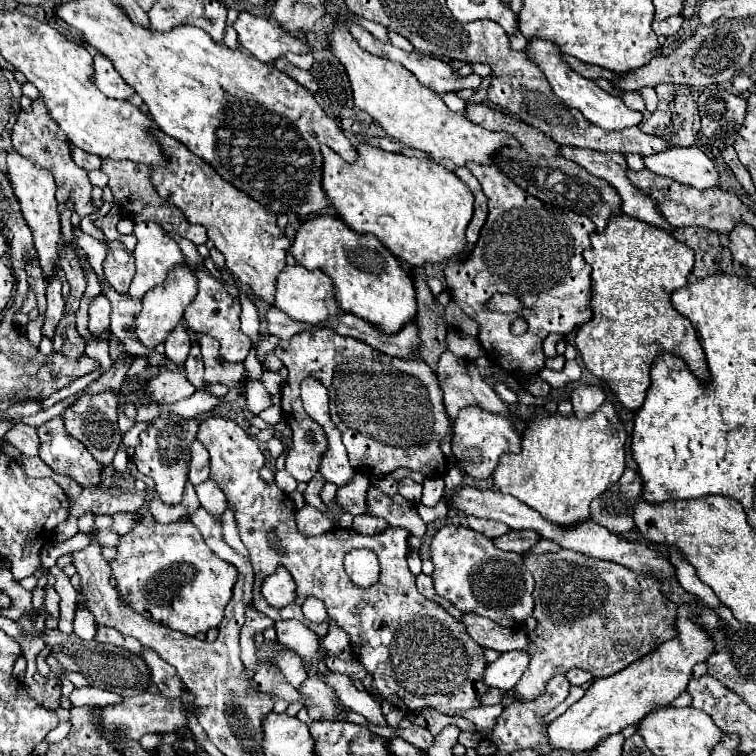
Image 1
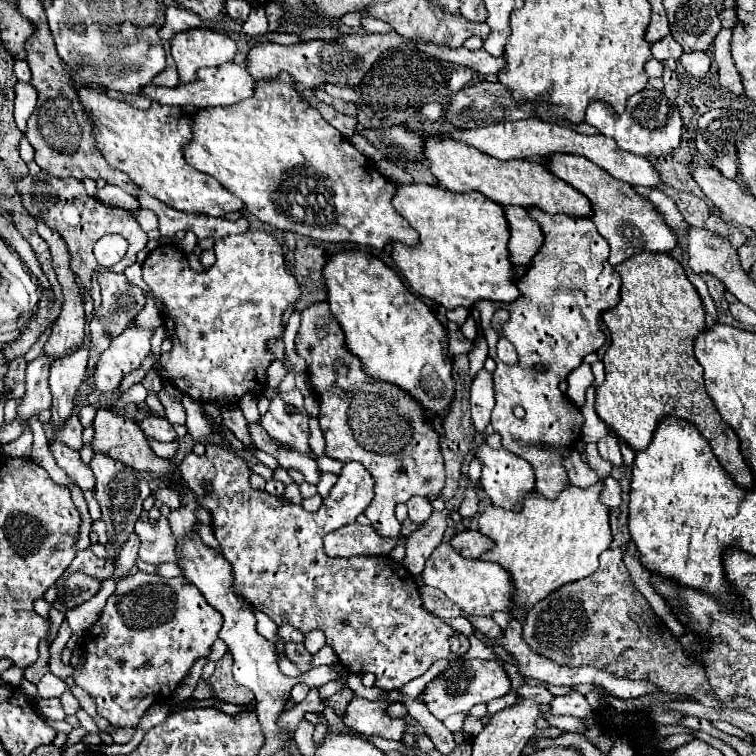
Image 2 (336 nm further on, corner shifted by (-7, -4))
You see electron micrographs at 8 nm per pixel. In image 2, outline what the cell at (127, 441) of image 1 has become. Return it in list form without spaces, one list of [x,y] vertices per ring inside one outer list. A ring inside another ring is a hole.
[[[148,414],[142,422],[140,428],[144,430],[146,436],[152,436],[160,442],[172,442],[176,438],[176,432],[172,428],[172,424],[164,418],[164,416],[156,416],[156,414]]]

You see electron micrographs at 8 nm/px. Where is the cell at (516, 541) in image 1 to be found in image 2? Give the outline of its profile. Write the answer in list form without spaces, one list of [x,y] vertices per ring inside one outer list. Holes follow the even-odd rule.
[[[464,530],[458,532],[450,544],[454,546],[454,550],[458,550],[464,558],[480,558],[482,554],[486,554],[488,550],[492,550],[494,542],[490,542],[490,536],[480,534],[478,530]]]

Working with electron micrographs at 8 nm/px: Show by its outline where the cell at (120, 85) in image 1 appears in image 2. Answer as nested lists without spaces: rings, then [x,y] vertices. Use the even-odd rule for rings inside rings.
[[[230,62],[226,66],[201,68],[198,70],[197,75],[198,80],[194,80],[194,82],[180,82],[174,88],[146,84],[146,86],[142,86],[140,94],[148,96],[150,100],[158,100],[162,104],[168,104],[168,106],[206,108],[206,106],[230,106],[230,104],[236,104],[236,102],[248,98],[252,88],[254,88],[254,78],[248,74],[244,64]]]

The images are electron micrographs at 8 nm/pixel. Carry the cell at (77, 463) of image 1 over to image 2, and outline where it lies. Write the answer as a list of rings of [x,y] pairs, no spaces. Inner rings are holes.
[[[82,406],[80,408],[80,412],[78,412],[78,416],[80,416],[80,424],[82,424],[82,428],[88,428],[90,424],[92,424],[92,420],[94,420],[94,414],[96,414],[96,406]]]

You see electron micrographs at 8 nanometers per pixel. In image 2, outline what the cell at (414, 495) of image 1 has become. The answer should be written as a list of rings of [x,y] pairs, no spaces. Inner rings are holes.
[[[412,496],[412,498],[406,502],[406,506],[408,506],[408,516],[410,516],[410,520],[414,520],[414,522],[418,522],[418,524],[426,522],[426,520],[430,518],[430,514],[432,514],[430,500],[428,500],[428,498],[422,498],[422,496]]]

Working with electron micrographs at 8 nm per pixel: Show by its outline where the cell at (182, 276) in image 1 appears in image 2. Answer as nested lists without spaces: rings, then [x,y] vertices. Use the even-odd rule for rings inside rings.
[[[140,326],[126,328],[98,358],[94,370],[94,382],[100,392],[114,392],[120,388],[120,382],[126,374],[140,368],[142,362],[150,356],[150,338],[152,330]]]

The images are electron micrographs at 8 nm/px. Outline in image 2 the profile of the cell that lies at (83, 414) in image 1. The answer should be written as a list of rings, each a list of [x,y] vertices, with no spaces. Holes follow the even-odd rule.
[[[100,408],[96,418],[94,418],[94,438],[92,438],[92,448],[96,454],[108,454],[110,458],[130,466],[130,468],[136,468],[136,470],[150,470],[154,474],[168,474],[172,472],[172,464],[164,458],[158,458],[148,442],[146,442],[146,436],[142,434],[140,426],[134,422],[134,420],[126,420],[118,414],[114,414],[112,410],[106,410],[106,408]]]

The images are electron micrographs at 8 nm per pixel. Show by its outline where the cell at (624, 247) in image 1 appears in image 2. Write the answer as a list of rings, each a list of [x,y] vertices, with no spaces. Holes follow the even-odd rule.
[[[640,252],[618,266],[614,266],[622,276],[622,288],[620,288],[620,300],[618,304],[602,314],[602,320],[610,332],[610,346],[604,352],[604,368],[606,368],[606,380],[596,388],[596,412],[598,416],[620,436],[624,438],[634,450],[644,450],[650,440],[652,432],[660,418],[674,416],[692,422],[700,434],[712,444],[712,452],[716,454],[718,462],[730,472],[734,482],[742,488],[752,486],[752,472],[746,464],[746,460],[740,454],[740,442],[736,432],[722,420],[718,414],[712,398],[706,394],[704,386],[704,370],[698,364],[692,344],[694,338],[706,328],[704,322],[704,308],[702,300],[692,286],[692,282],[686,276],[686,270],[678,260],[674,260],[670,254],[664,252]]]

